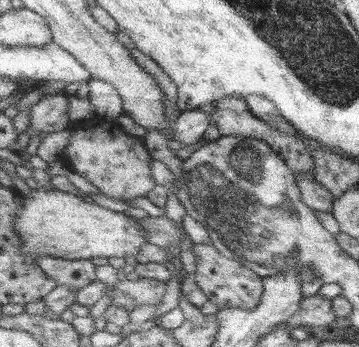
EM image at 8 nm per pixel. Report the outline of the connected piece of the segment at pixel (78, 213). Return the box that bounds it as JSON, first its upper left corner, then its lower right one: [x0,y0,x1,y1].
[16,189,149,264]

